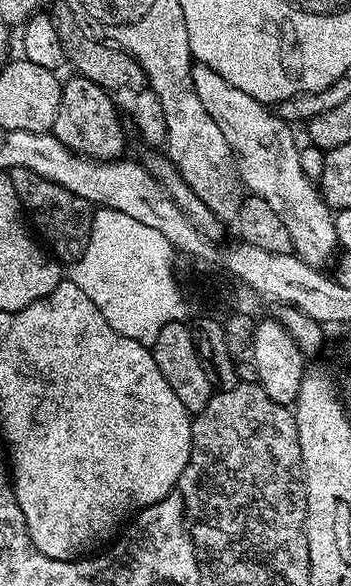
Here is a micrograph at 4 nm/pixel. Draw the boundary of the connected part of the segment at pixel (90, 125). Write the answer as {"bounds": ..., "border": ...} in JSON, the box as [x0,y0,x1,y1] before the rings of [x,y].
{"bounds":[51,74,126,160],"border":[[[76,74],[70,75],[70,80],[67,79],[61,86],[61,98],[59,100],[59,114],[55,114],[55,122],[51,129],[55,138],[59,138],[59,142],[63,142],[63,146],[67,146],[73,152],[77,152],[80,156],[88,156],[91,160],[120,160],[126,155],[125,152],[125,128],[121,125],[121,116],[117,113],[117,108],[113,105],[114,97],[103,86],[99,86],[95,82],[91,82],[91,78],[79,76]]]}

